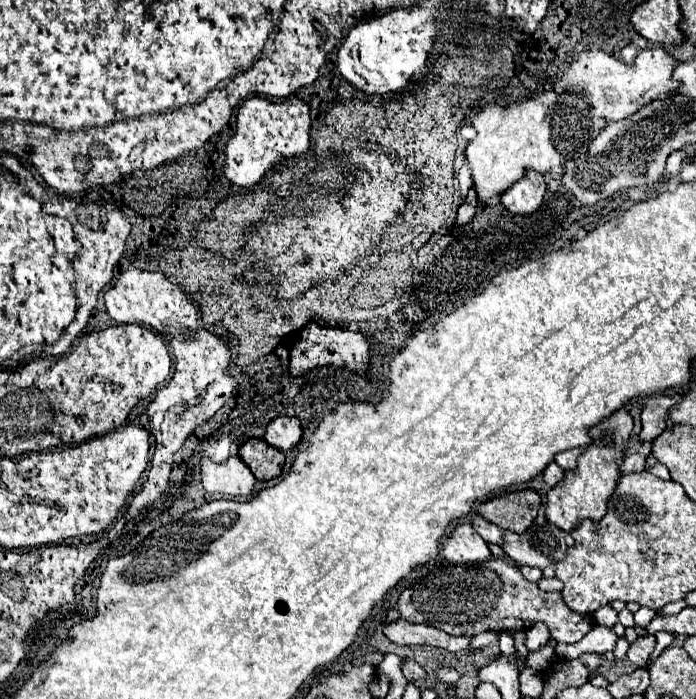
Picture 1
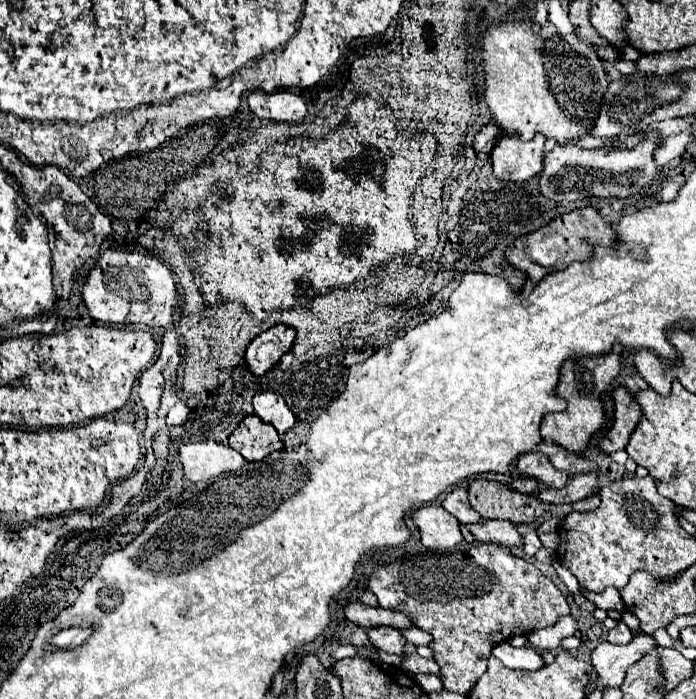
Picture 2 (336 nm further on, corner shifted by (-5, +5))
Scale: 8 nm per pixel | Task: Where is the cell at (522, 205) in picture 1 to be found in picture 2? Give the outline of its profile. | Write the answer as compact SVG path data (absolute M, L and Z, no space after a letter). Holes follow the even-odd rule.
M535 135L531 141L517 141L515 137L503 137L491 151L493 173L503 181L523 183L543 171L543 135Z

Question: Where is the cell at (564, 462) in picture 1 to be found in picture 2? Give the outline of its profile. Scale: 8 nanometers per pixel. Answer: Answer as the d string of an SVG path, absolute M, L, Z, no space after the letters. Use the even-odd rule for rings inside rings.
M525 453L519 459L519 471L529 477L537 477L541 483L553 489L561 489L569 481L569 475L565 471L555 469L551 461L541 453Z

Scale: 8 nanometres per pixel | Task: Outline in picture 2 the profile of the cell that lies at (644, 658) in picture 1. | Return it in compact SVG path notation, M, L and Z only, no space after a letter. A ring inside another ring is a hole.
M619 621L617 627L611 629L607 635L607 641L613 645L627 645L627 643L631 643L631 639L633 639L633 633L623 621Z

